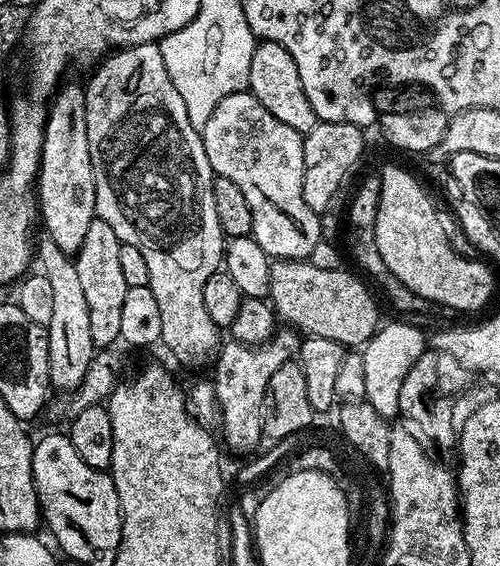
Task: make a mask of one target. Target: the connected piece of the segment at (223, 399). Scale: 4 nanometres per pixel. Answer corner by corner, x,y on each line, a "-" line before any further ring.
281,328
261,346
248,346
232,340
222,345
221,351
217,354
211,381
217,397
215,406
219,414
221,410
219,438
224,445
225,442
229,445
231,453
252,455
262,445
261,413
263,396
267,396
267,384
271,384
271,376
275,376
279,367
296,359
301,339
300,333
289,328

